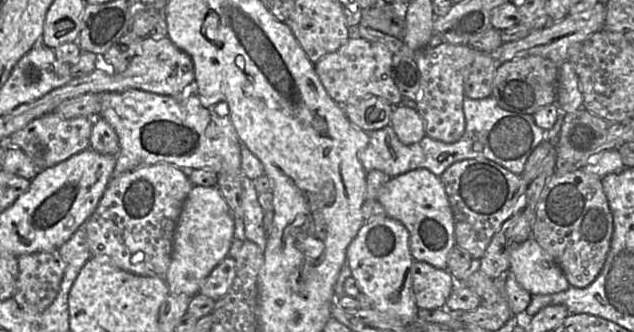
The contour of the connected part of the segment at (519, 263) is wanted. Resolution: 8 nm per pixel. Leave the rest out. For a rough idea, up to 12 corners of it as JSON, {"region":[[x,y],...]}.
{"region":[[534,237],[511,253],[509,272],[532,295],[571,286]]}

